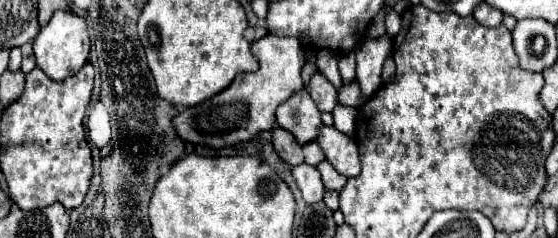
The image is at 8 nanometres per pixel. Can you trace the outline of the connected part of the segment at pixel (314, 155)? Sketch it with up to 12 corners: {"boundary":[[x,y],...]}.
{"boundary":[[315,140],[303,146],[305,164],[317,166],[325,156]]}

